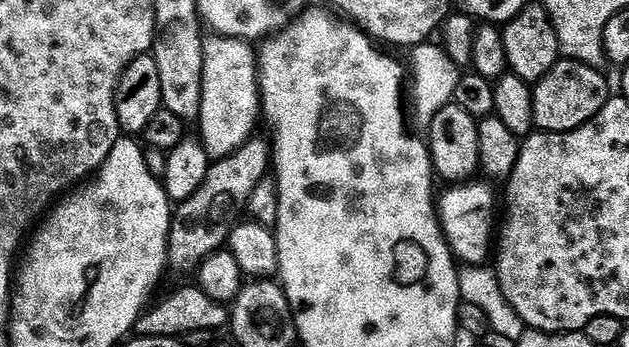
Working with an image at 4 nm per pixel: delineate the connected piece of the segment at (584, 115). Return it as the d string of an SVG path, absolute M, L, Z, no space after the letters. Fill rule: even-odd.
M562 58L533 87L533 125L537 131L574 131L594 119L611 98L609 83L596 66Z

